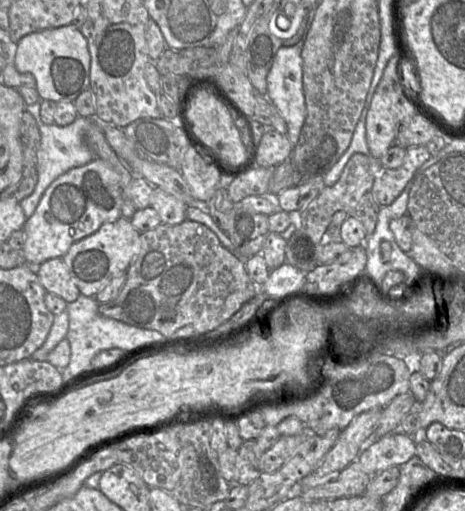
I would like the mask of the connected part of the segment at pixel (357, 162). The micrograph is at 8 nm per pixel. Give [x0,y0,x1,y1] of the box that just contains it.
[285,153,381,273]

